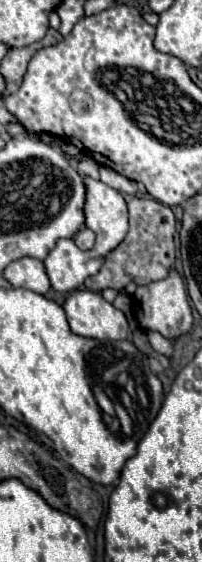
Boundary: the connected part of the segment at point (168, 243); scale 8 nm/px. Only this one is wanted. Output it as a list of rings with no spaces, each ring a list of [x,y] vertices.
[[[131,198],[129,200],[129,232],[125,240],[111,250],[101,270],[95,276],[89,276],[85,280],[85,288],[93,292],[101,292],[105,288],[121,290],[129,282],[135,282],[137,286],[145,286],[157,280],[163,280],[175,262],[175,216],[169,206],[153,200],[153,198]]]

